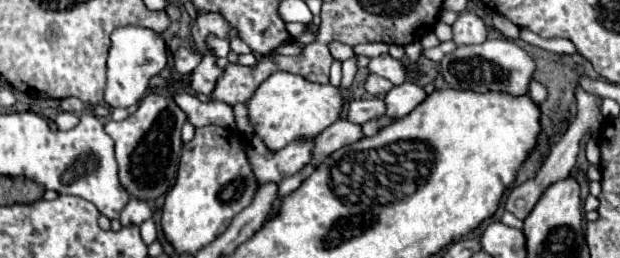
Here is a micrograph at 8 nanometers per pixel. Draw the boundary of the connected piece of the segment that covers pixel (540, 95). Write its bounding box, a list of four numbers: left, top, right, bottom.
[529,81,547,103]

